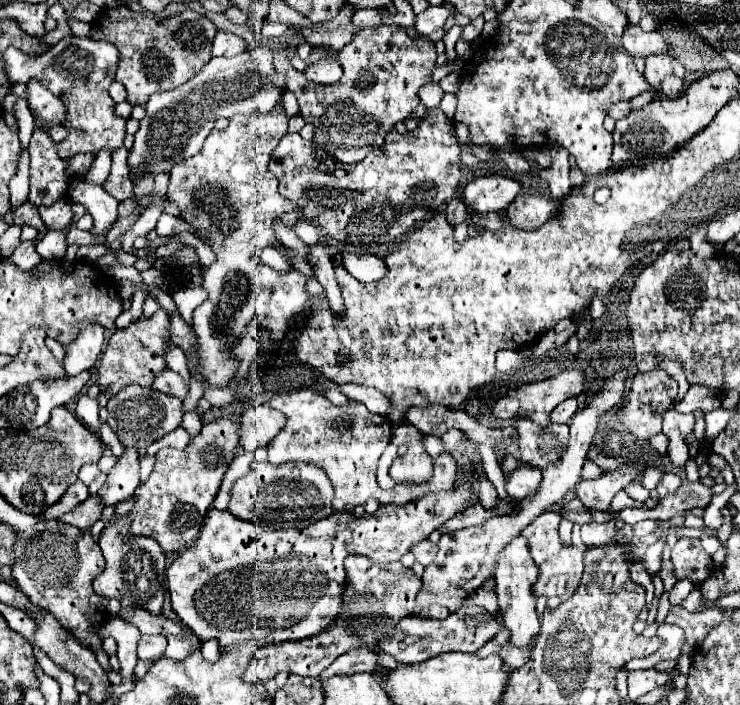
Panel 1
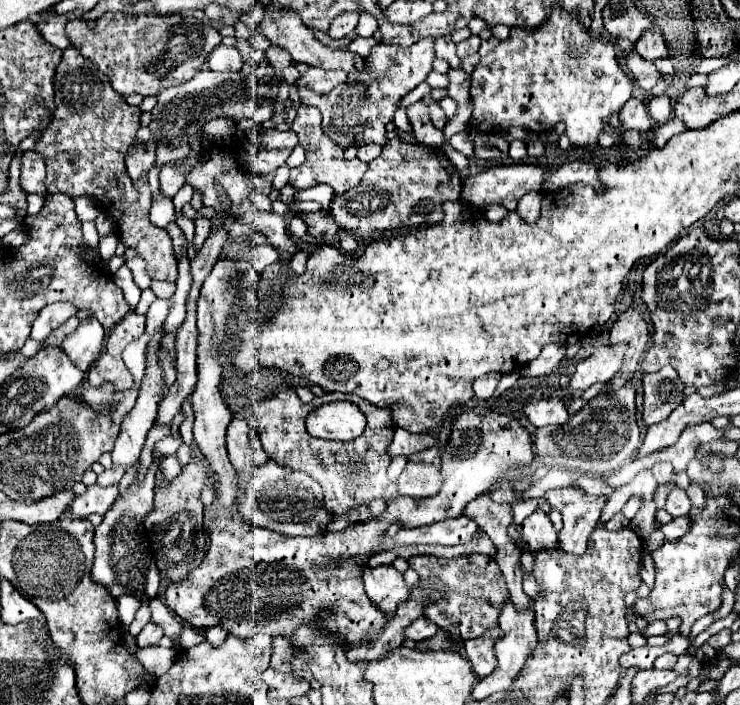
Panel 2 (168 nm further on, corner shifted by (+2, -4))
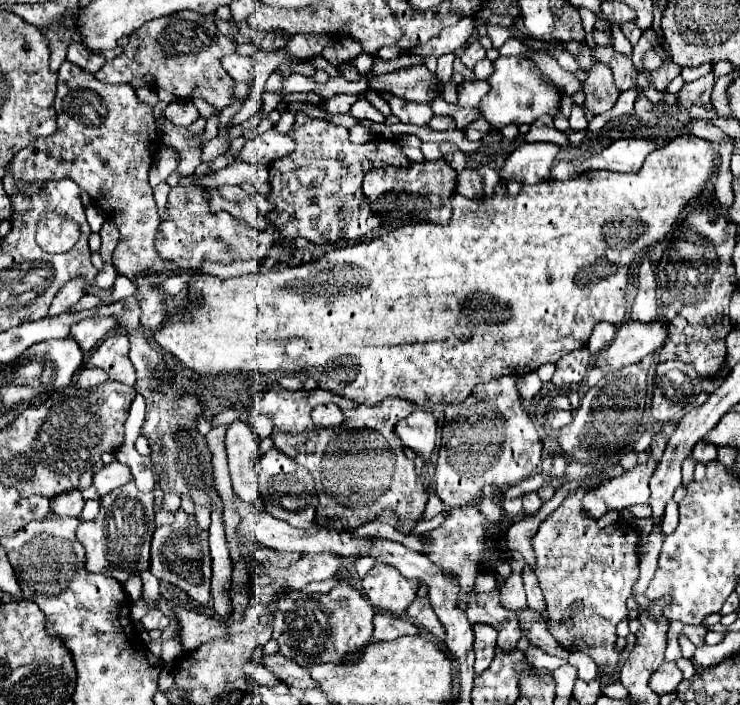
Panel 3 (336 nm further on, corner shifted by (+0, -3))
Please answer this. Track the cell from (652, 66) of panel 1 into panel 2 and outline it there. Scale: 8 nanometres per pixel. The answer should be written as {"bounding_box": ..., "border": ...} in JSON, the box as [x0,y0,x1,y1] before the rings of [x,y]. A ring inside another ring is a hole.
{"bounding_box":[635,25,667,61],"border":[[[651,25],[649,29],[643,31],[643,35],[635,43],[635,49],[647,61],[667,57],[667,45],[665,45],[663,33],[661,33],[661,29],[657,25]]]}

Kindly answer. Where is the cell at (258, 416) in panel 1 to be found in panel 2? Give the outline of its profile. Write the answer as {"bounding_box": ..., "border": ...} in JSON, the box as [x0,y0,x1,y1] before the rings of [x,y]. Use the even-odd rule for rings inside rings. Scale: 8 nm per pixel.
{"bounding_box":[227,419,249,473],"border":[[[233,419],[227,427],[227,453],[237,473],[245,473],[245,455],[249,449],[249,423],[247,419]]]}

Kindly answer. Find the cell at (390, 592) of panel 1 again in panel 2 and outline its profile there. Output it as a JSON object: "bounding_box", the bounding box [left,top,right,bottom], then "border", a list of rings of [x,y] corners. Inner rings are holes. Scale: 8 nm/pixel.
{"bounding_box":[363,565,411,615],"border":[[[379,565],[372,570],[363,571],[363,584],[366,595],[373,605],[377,605],[381,611],[383,609],[391,609],[391,611],[383,611],[385,615],[391,615],[399,603],[407,601],[411,591],[403,581],[403,573],[399,573],[392,565]],[[367,580],[367,581],[366,581]],[[372,582],[375,585],[372,585]],[[366,583],[371,586],[366,588]]]}

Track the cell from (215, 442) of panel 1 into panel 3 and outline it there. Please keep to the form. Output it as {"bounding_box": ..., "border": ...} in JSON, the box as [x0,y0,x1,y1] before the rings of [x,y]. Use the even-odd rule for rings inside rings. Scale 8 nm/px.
{"bounding_box":[151,508,211,604],"border":[[[183,508],[177,512],[157,510],[155,512],[155,534],[151,542],[151,574],[159,580],[171,582],[185,590],[193,600],[209,604],[211,592],[211,556],[209,556],[209,532],[197,526],[197,520]]]}

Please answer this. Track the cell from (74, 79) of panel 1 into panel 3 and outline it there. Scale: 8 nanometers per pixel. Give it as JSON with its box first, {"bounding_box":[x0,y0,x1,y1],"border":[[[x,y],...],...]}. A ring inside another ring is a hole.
{"bounding_box":[9,62,173,280],"border":[[[63,62],[59,68],[59,82],[57,82],[57,98],[55,98],[55,110],[57,110],[57,132],[49,138],[37,138],[29,144],[31,152],[17,152],[13,156],[13,162],[9,164],[9,170],[15,180],[19,182],[51,182],[51,180],[73,180],[81,190],[85,190],[93,200],[99,200],[99,205],[105,213],[115,222],[115,226],[121,232],[119,244],[113,252],[113,266],[119,274],[127,276],[129,280],[135,280],[143,272],[151,272],[155,276],[171,276],[173,270],[165,258],[157,254],[155,248],[155,236],[157,226],[161,224],[153,190],[147,180],[147,172],[153,164],[153,158],[157,152],[157,132],[155,132],[155,118],[153,110],[147,104],[141,104],[135,96],[133,86],[129,84],[105,84],[99,82],[93,74],[81,70],[79,66],[73,66],[73,62]]]}

